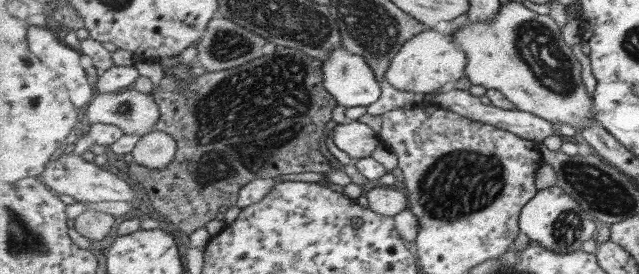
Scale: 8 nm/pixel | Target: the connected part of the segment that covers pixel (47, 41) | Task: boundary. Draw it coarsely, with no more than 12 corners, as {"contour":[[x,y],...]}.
{"contour":[[29,27],[32,53],[56,72],[78,108],[95,92],[82,53],[43,27]]}

